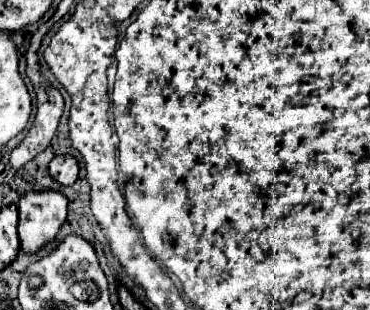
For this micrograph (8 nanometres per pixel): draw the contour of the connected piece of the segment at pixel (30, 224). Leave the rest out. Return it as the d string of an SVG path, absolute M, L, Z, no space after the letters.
M57 191L25 193L17 207L19 239L25 253L37 253L51 243L67 219L67 199Z

